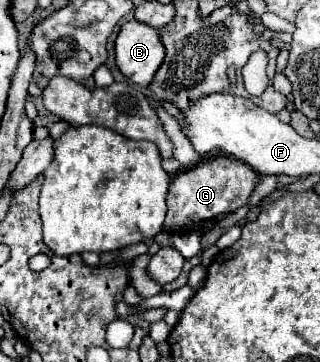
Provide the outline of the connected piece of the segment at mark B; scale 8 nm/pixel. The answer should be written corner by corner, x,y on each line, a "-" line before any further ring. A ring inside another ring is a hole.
135,19
127,21
117,35
115,57
117,67
125,77
137,85
147,87
165,57
159,31

